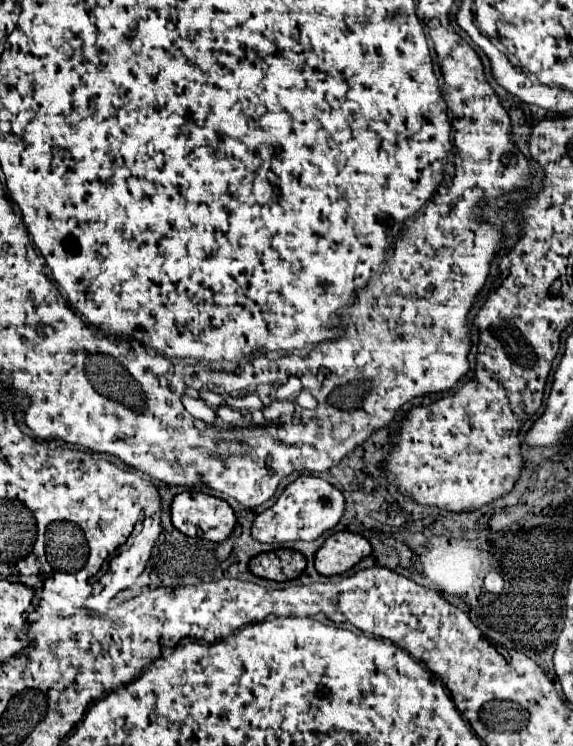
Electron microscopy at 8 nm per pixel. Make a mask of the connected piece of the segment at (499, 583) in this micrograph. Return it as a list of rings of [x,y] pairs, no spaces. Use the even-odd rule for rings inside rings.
[[[492,571],[492,573],[486,575],[486,591],[490,591],[490,593],[500,593],[502,587],[504,587],[504,579],[502,579],[496,571]]]

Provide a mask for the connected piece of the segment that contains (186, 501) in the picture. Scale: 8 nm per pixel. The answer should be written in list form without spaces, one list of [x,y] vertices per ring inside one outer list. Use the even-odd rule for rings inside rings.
[[[194,491],[174,495],[170,519],[172,525],[184,535],[208,541],[224,541],[236,525],[234,511],[224,499]]]

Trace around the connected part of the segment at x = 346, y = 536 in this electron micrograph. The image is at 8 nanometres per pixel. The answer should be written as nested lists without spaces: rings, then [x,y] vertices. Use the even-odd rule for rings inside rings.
[[[342,531],[342,533],[330,535],[324,541],[324,545],[316,551],[314,567],[320,575],[332,577],[332,575],[346,573],[370,553],[372,553],[372,547],[362,535]]]

